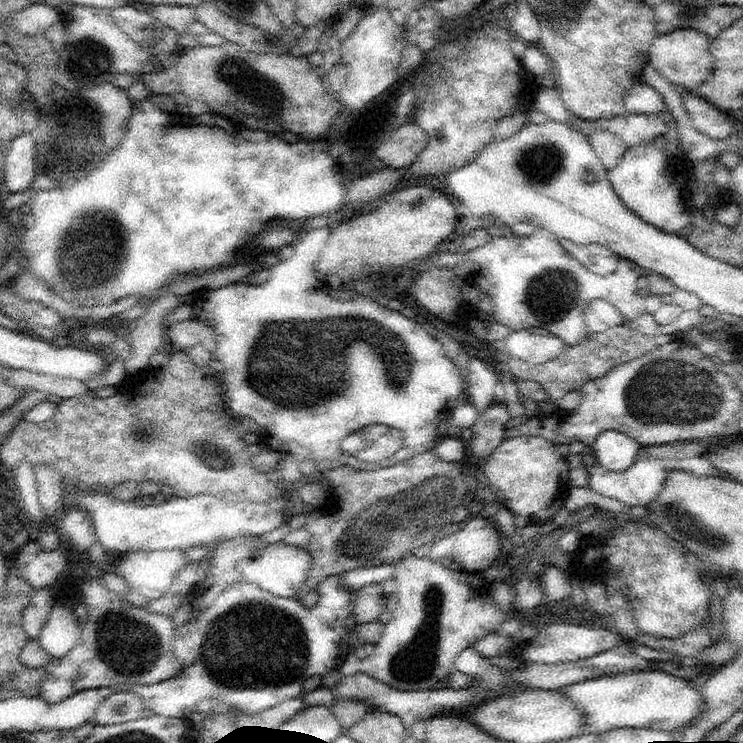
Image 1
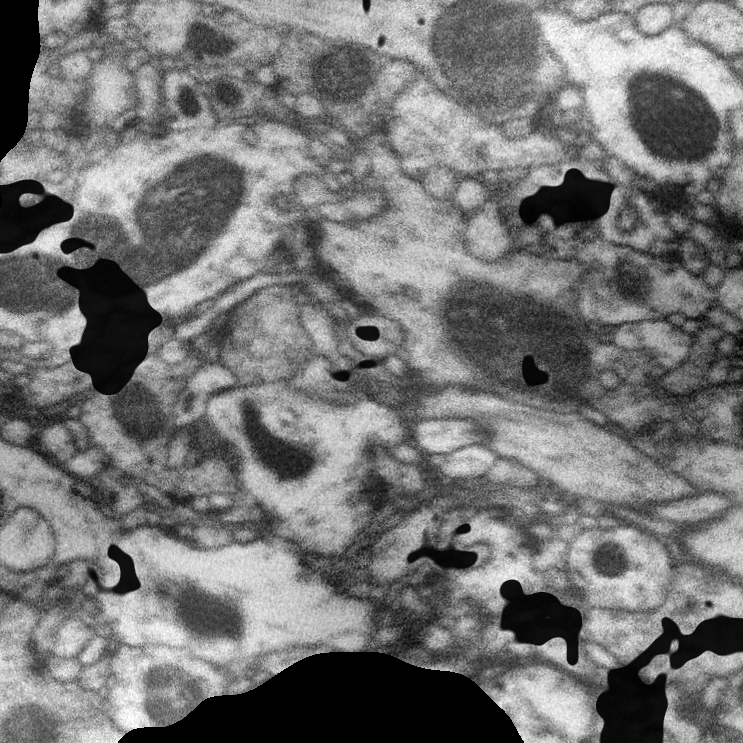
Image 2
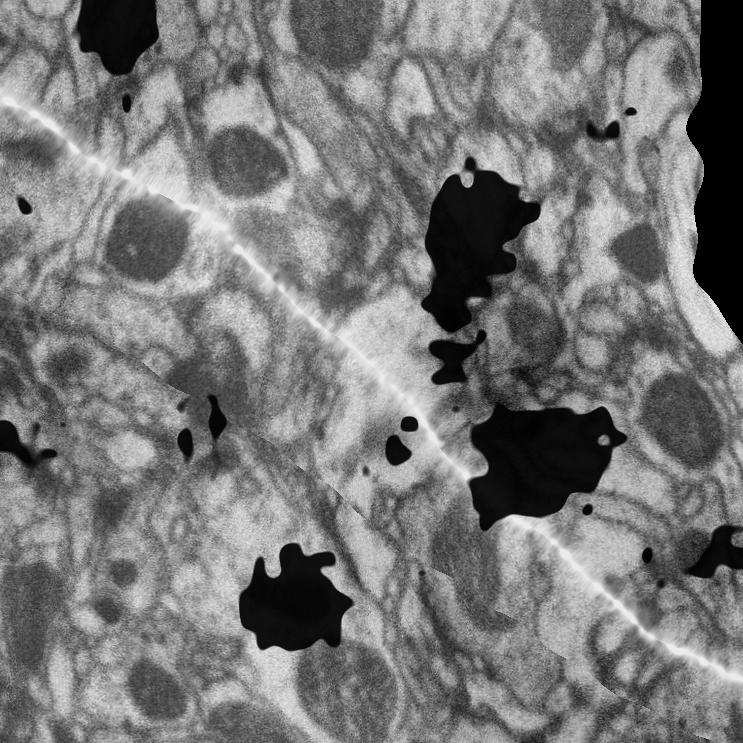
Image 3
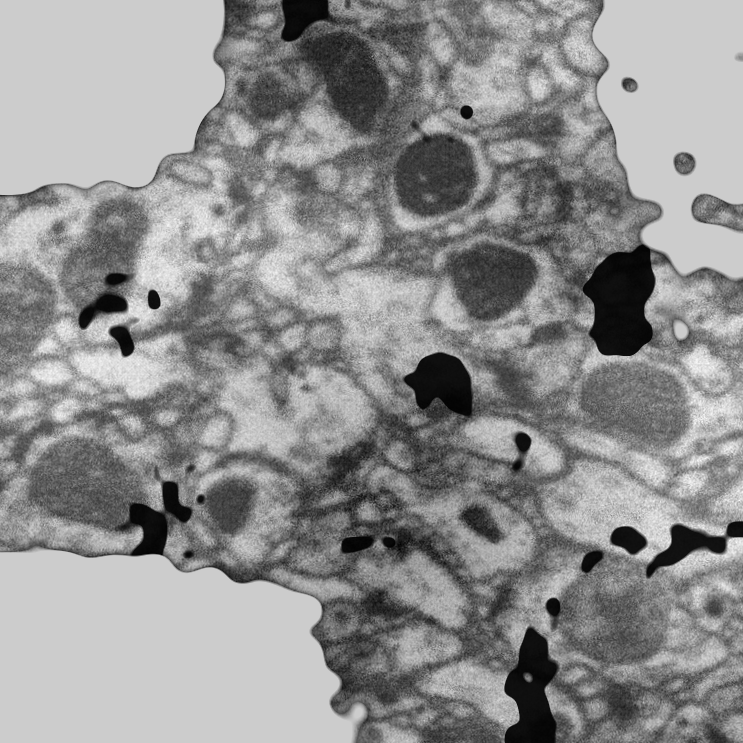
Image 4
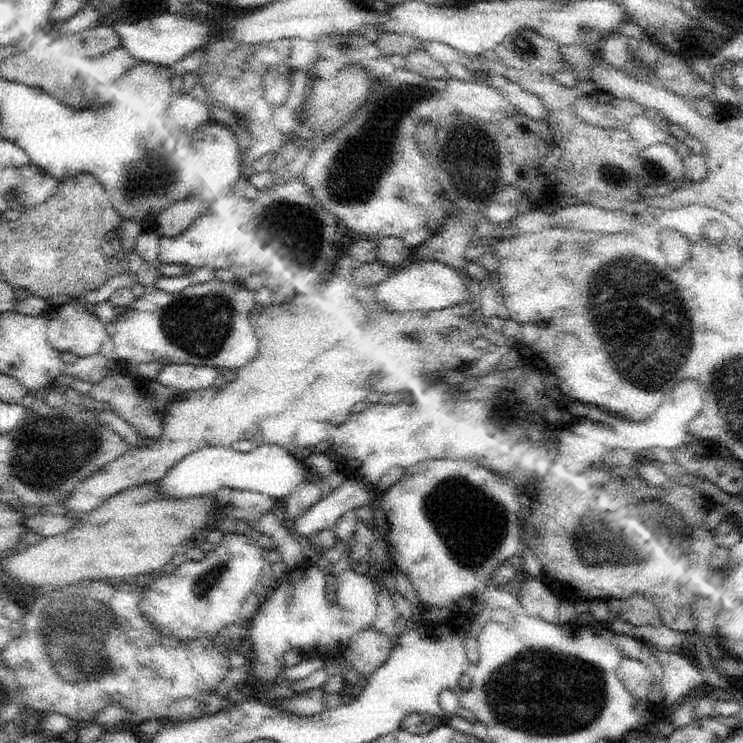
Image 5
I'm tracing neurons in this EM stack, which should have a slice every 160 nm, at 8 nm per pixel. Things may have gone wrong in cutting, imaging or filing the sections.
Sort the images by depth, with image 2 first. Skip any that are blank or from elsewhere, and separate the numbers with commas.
2, 5, 4, 3, 1

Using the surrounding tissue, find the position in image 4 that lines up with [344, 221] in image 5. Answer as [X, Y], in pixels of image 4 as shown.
[381, 158]

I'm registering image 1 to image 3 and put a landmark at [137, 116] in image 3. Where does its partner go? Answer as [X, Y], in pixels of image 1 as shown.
[632, 186]

